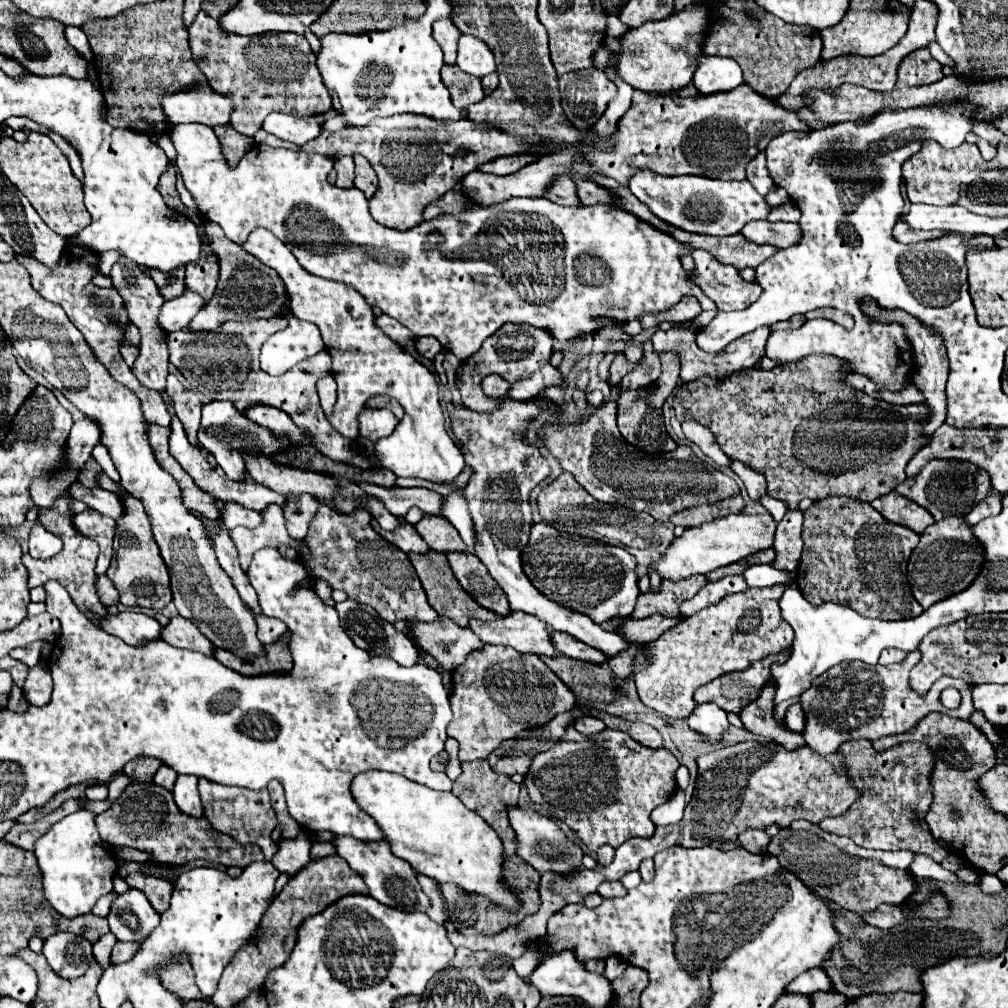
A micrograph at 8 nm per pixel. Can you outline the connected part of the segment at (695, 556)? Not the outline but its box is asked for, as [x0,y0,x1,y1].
[653,513,777,581]

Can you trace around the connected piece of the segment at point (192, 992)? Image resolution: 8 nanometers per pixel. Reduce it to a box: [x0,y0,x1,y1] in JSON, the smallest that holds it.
[161,961,205,1001]

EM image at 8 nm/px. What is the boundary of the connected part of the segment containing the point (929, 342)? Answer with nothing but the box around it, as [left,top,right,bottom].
[861,299,949,435]

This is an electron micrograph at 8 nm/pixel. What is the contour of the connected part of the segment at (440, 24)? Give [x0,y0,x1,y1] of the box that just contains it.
[433,19,461,65]

